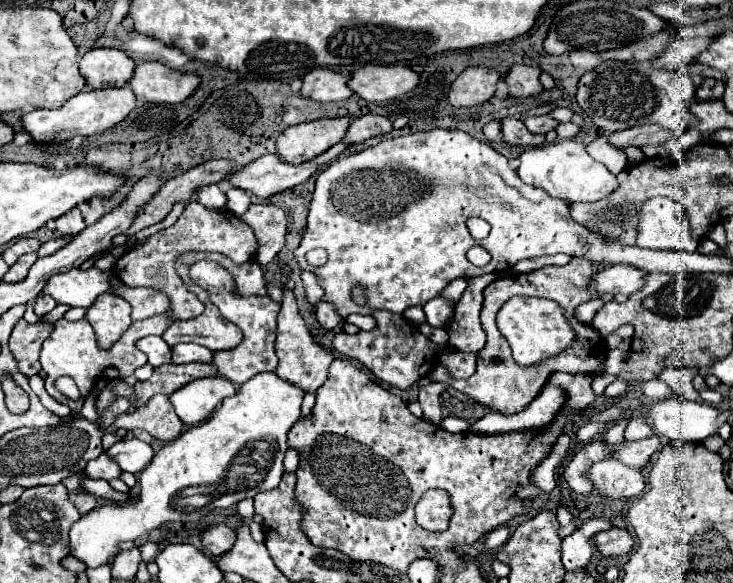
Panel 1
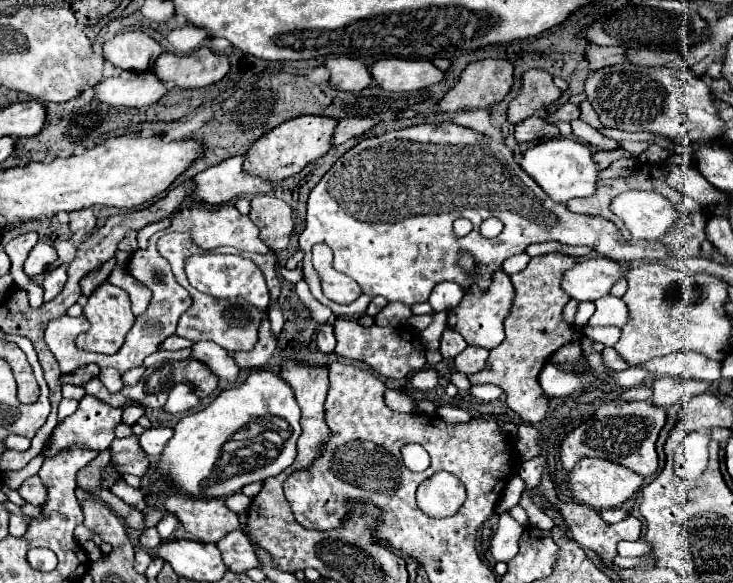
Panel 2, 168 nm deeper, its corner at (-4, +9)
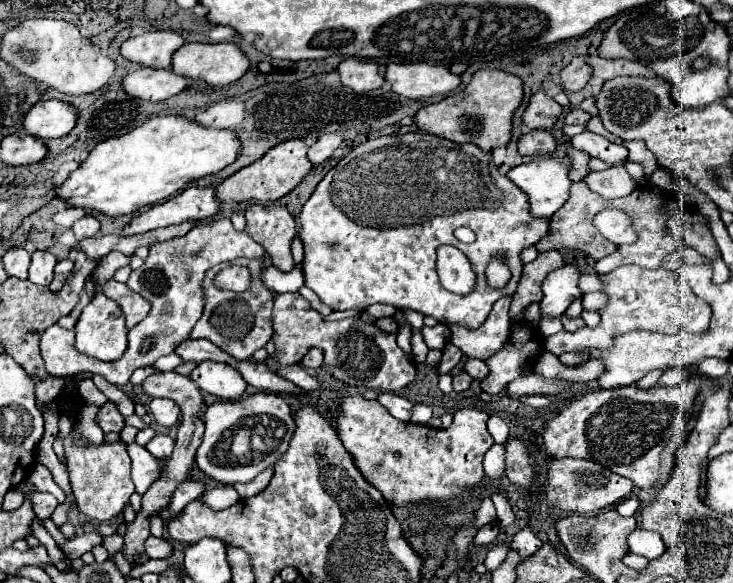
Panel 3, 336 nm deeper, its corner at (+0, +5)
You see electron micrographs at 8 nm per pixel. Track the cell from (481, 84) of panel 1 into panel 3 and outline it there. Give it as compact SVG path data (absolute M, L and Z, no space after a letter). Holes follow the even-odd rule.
M479 69L473 73L471 83L459 95L451 95L445 101L419 109L415 123L427 133L441 135L455 143L475 143L481 149L491 151L493 147L505 145L509 141L511 119L515 109L521 105L521 99L523 87L519 77L499 69Z

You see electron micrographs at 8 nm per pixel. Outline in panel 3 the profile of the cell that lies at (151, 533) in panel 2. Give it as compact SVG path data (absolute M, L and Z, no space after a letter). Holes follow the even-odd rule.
M149 535L147 541L145 541L145 553L151 557L151 559L159 559L159 557L169 557L171 555L171 545L169 541L165 539L159 539L159 537L153 537Z

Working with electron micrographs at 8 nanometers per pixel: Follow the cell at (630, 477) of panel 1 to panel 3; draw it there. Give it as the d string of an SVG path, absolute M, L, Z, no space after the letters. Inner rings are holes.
M549 459L549 479L545 487L545 499L551 507L587 515L591 511L599 511L603 507L609 507L617 503L619 499L627 497L633 491L633 481L619 477L617 473L611 473L609 469L591 463L587 459Z

